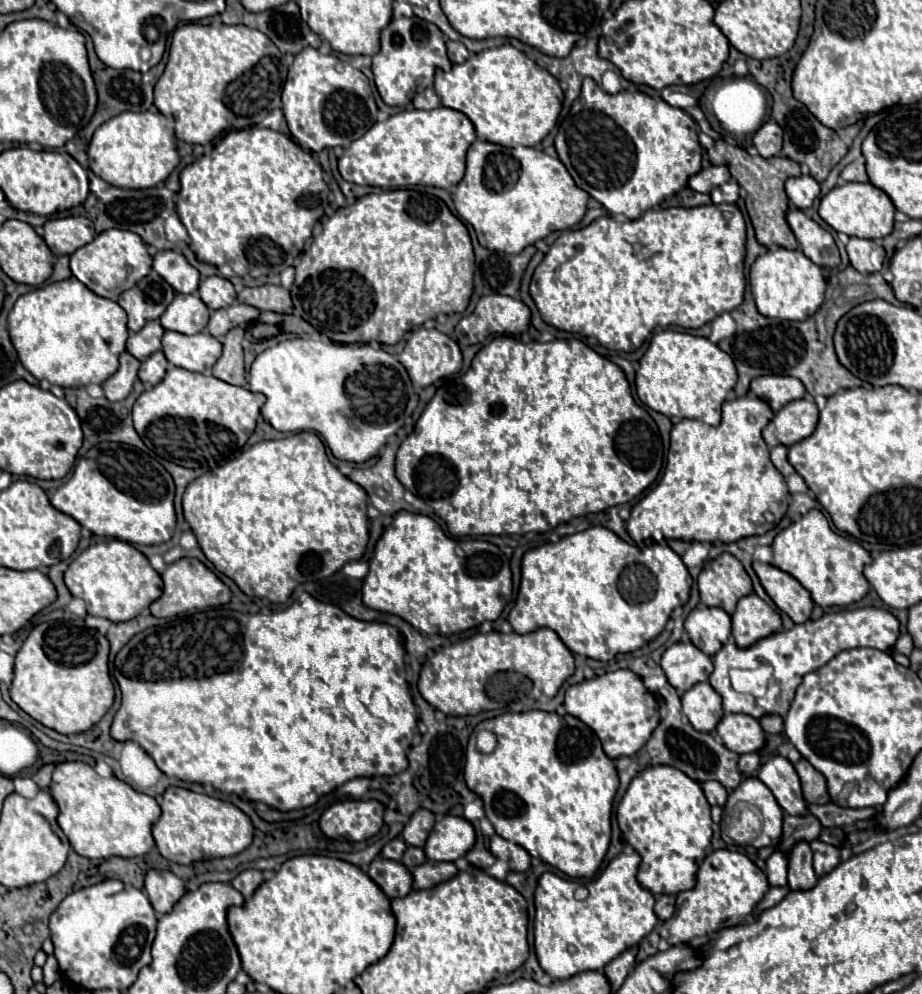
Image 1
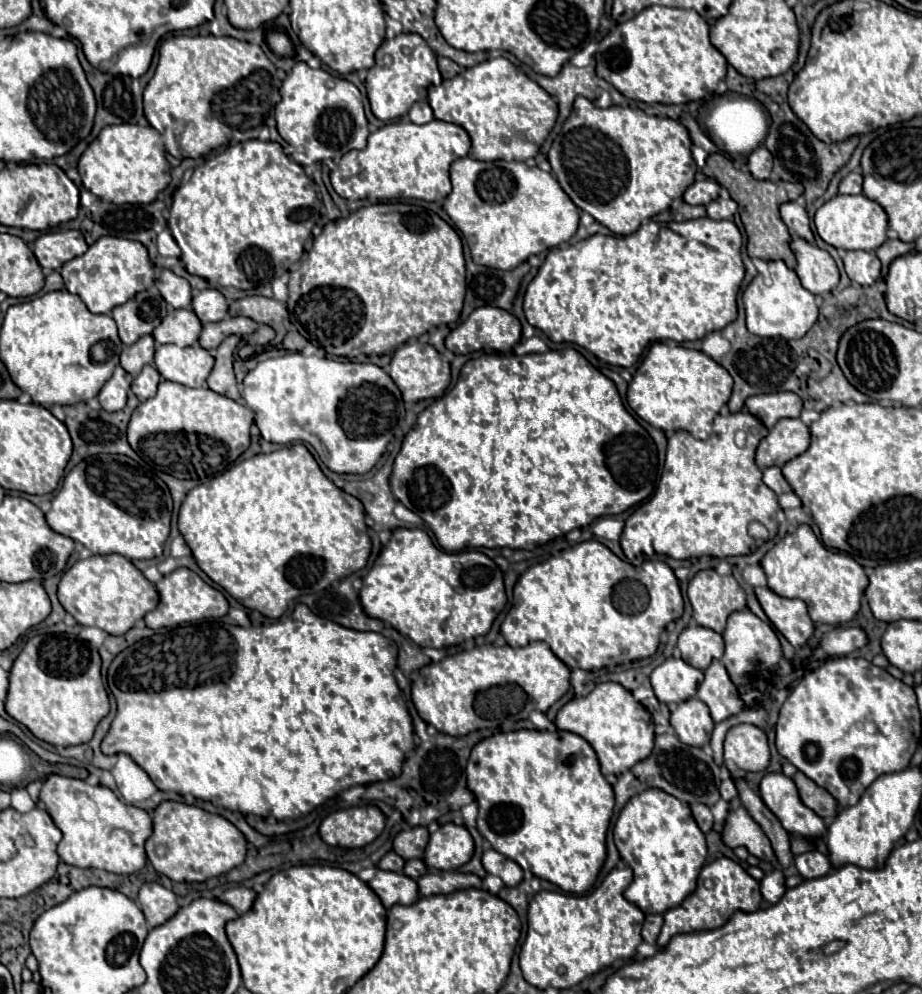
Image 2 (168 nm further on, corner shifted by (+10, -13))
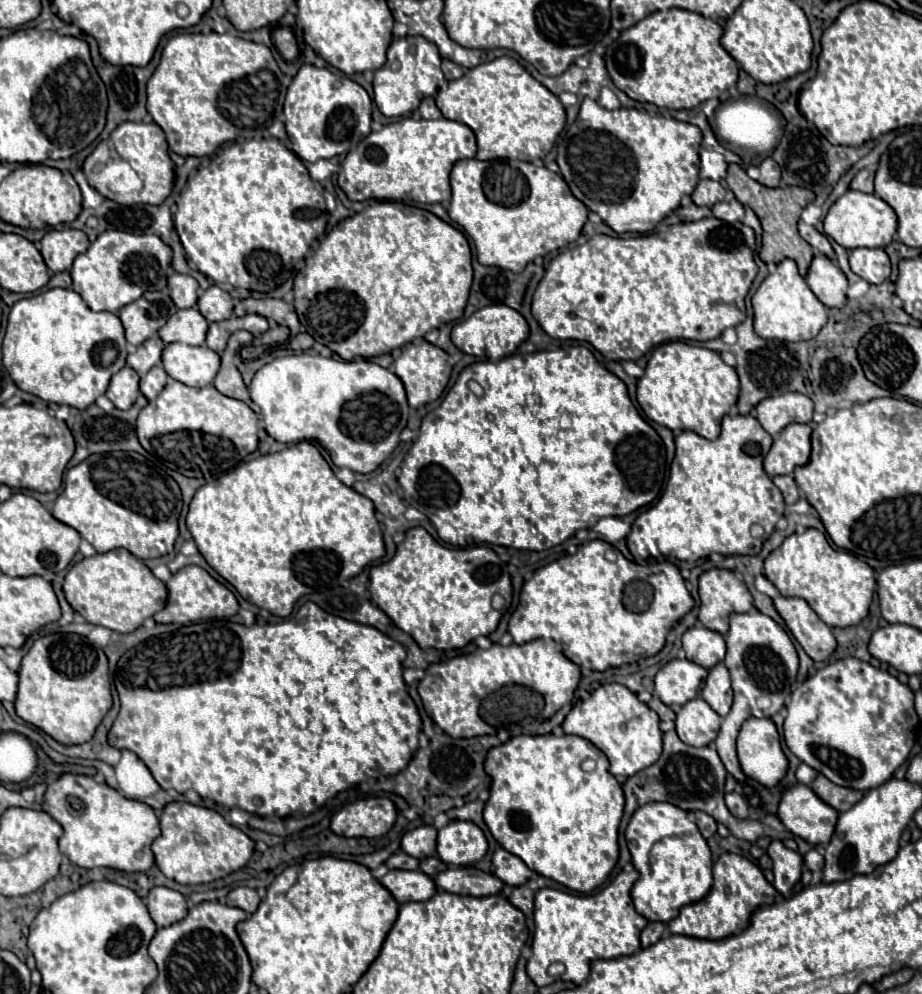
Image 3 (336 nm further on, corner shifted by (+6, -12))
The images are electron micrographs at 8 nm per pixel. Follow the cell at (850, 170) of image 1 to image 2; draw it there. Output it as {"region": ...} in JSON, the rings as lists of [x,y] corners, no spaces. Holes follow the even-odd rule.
{"region":[[[851,171],[851,173],[841,181],[839,193],[851,193],[851,195],[863,193],[863,191],[861,191],[861,189],[863,189],[861,183],[863,183],[863,175],[861,175],[859,171]]]}

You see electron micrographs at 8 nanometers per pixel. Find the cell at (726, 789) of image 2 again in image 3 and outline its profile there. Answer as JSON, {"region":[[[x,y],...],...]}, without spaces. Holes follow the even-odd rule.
{"region":[[[727,792],[725,794],[725,804],[729,808],[729,812],[737,818],[747,818],[747,812],[749,812],[749,806],[745,802],[745,798],[737,792]]]}

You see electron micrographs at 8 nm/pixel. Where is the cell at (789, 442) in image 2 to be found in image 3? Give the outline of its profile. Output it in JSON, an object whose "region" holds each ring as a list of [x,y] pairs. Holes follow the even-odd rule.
{"region":[[[789,424],[773,440],[769,454],[763,460],[765,472],[773,478],[779,474],[791,474],[795,466],[809,460],[811,452],[811,426],[809,424]]]}

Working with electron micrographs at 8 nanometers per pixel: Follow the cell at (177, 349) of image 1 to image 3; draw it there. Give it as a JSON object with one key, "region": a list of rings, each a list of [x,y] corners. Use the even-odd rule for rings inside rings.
{"region":[[[165,344],[161,358],[171,378],[195,388],[209,386],[219,370],[219,354],[207,346]]]}

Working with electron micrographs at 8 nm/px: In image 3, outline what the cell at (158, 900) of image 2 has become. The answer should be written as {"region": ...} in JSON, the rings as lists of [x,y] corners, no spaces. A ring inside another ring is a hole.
{"region":[[[155,886],[149,890],[147,908],[153,922],[159,928],[171,926],[173,922],[179,922],[181,918],[185,918],[187,914],[187,902],[183,894],[165,886]]]}

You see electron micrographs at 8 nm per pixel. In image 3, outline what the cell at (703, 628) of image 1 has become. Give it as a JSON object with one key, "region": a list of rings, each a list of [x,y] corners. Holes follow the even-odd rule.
{"region":[[[697,624],[683,634],[683,650],[687,652],[687,660],[709,670],[725,658],[725,638]]]}

